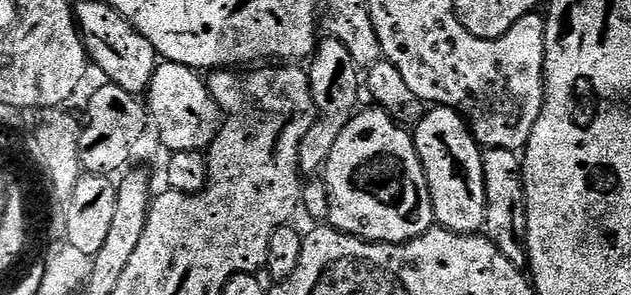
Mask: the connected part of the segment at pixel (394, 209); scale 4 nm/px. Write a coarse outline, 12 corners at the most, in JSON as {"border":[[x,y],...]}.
{"border":[[354,113],[323,167],[327,222],[366,242],[435,226],[412,133]]}

